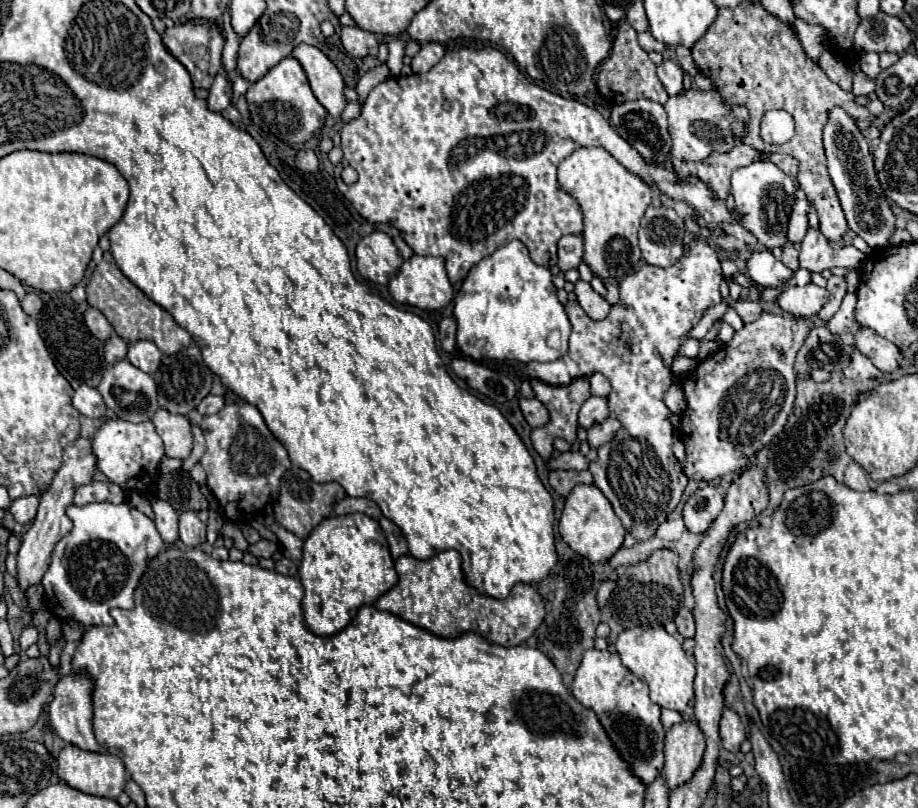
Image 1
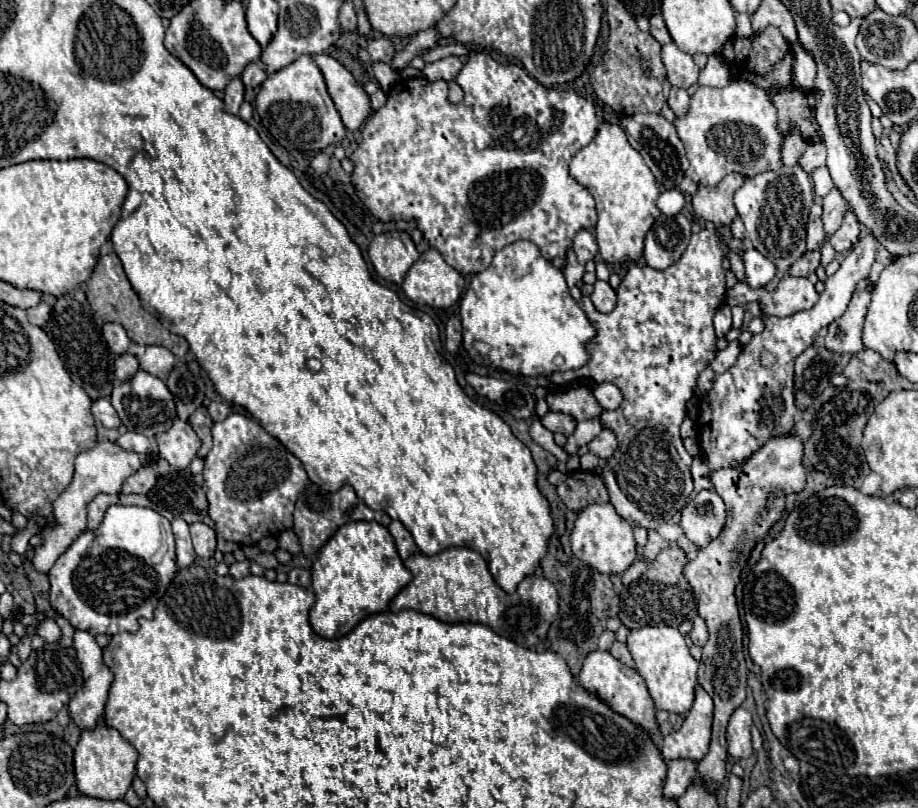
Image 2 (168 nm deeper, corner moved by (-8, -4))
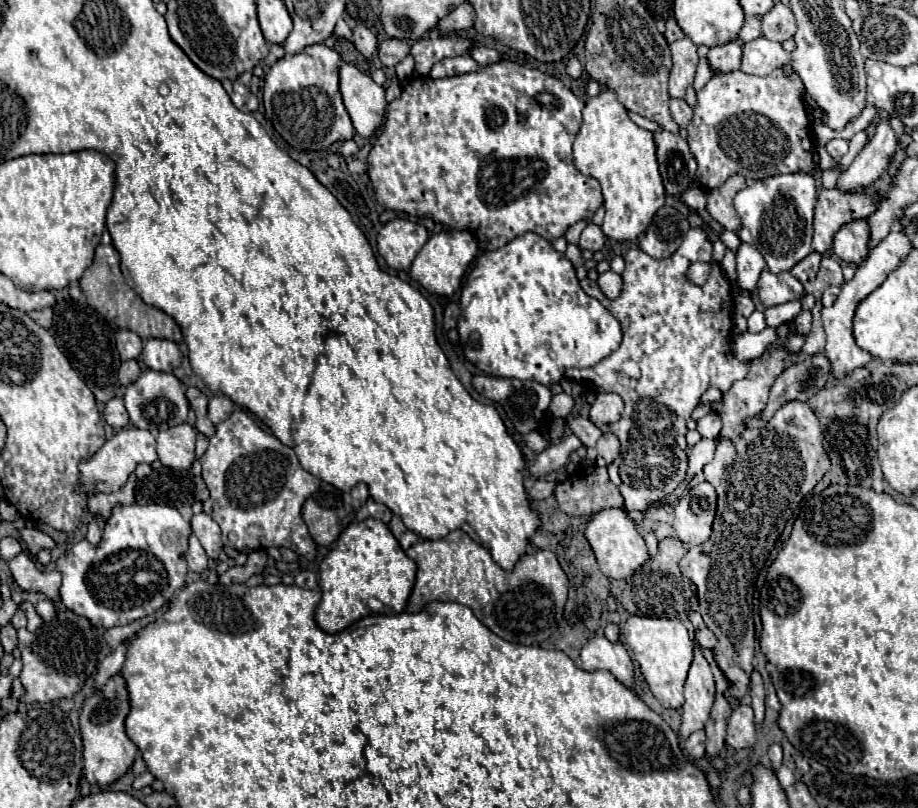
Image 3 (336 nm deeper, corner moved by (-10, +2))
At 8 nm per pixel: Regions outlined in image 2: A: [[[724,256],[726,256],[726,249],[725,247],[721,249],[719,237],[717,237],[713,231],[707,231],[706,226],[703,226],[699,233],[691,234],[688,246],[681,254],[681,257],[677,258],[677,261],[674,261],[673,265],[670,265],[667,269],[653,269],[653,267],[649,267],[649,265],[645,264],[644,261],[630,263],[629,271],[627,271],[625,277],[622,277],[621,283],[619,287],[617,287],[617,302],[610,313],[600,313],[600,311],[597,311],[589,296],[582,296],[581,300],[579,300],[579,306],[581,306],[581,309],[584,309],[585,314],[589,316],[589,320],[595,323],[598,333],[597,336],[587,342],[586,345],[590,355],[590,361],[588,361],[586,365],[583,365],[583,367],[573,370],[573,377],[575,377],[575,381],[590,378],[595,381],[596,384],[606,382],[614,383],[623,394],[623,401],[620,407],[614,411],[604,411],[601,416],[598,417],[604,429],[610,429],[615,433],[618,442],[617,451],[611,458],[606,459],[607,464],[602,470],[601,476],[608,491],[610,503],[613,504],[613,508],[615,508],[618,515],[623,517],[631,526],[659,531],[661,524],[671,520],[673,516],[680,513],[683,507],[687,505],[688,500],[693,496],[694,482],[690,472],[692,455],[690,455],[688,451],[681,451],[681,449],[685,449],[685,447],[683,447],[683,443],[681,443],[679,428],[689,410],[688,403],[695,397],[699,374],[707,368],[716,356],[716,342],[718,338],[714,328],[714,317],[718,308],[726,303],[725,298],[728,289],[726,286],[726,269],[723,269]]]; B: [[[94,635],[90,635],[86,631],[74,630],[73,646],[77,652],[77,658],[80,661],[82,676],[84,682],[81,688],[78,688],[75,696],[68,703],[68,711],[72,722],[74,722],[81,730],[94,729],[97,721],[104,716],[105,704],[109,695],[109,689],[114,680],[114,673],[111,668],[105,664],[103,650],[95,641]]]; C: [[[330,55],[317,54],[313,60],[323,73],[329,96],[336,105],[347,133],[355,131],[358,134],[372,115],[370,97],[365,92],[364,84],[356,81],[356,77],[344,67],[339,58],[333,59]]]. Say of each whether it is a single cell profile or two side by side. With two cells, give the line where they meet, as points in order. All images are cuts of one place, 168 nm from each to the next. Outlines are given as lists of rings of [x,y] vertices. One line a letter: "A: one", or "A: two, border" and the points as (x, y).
A: one
B: one
C: one

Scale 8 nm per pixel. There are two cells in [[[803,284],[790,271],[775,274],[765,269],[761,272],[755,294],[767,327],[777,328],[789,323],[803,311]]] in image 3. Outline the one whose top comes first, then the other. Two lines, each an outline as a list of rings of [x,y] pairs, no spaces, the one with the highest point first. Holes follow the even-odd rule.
[[[767,269],[763,270],[755,290],[759,307],[777,307],[789,301],[801,300],[803,284],[790,271],[775,274]]]
[[[801,300],[789,301],[789,303],[783,303],[783,305],[777,305],[777,307],[762,309],[765,322],[769,328],[777,328],[779,325],[782,325],[782,323],[789,323],[789,321],[795,319],[801,311],[803,311]]]

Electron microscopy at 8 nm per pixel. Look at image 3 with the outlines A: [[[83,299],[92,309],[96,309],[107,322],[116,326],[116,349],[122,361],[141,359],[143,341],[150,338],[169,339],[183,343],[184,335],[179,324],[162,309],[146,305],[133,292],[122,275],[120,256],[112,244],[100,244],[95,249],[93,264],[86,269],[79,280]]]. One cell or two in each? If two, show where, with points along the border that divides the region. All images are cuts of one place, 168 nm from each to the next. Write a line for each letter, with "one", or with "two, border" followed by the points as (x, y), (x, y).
A: two, border (117, 329), (125, 328), (132, 330), (142, 341)

